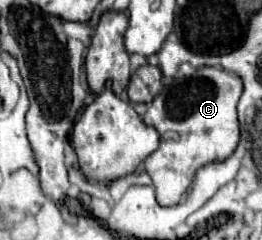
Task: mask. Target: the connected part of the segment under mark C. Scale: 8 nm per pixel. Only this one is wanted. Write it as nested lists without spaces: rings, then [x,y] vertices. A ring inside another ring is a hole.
[[[201,67],[191,77],[175,79],[171,85],[151,101],[143,121],[155,127],[159,135],[169,131],[177,133],[179,139],[161,139],[159,149],[151,153],[143,163],[145,171],[153,179],[159,205],[177,205],[181,195],[193,183],[195,171],[207,163],[227,159],[239,143],[239,121],[237,101],[243,93],[239,77],[229,75],[221,67]]]

